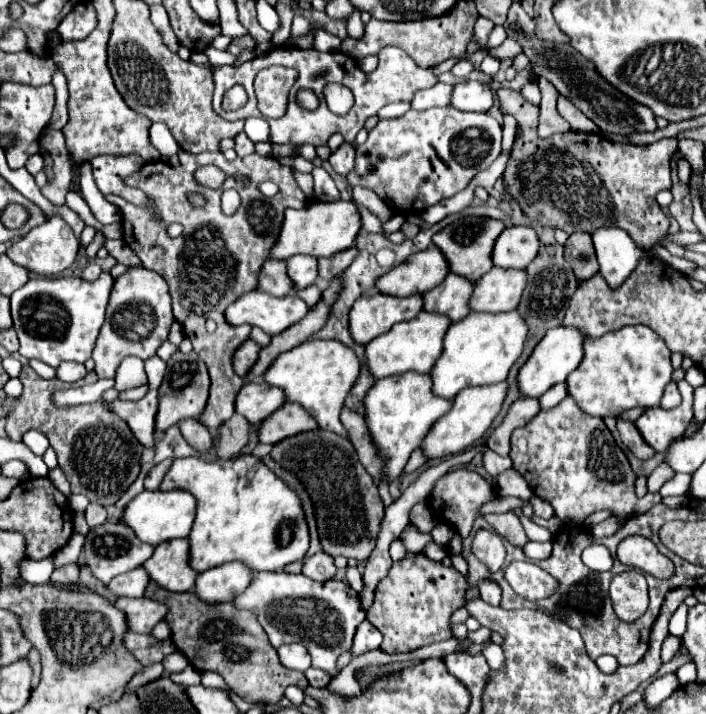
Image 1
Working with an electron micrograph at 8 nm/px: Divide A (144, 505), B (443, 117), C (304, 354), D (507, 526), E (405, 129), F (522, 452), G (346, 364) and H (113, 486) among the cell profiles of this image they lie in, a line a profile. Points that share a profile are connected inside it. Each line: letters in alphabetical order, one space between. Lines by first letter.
A
B E
C G
D
F
H

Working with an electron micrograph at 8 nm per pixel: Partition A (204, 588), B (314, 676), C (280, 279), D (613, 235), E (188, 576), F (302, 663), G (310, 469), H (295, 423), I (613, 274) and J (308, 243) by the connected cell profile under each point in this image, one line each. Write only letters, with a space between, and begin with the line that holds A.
A
B
C
D I
E
F
G
H
J

